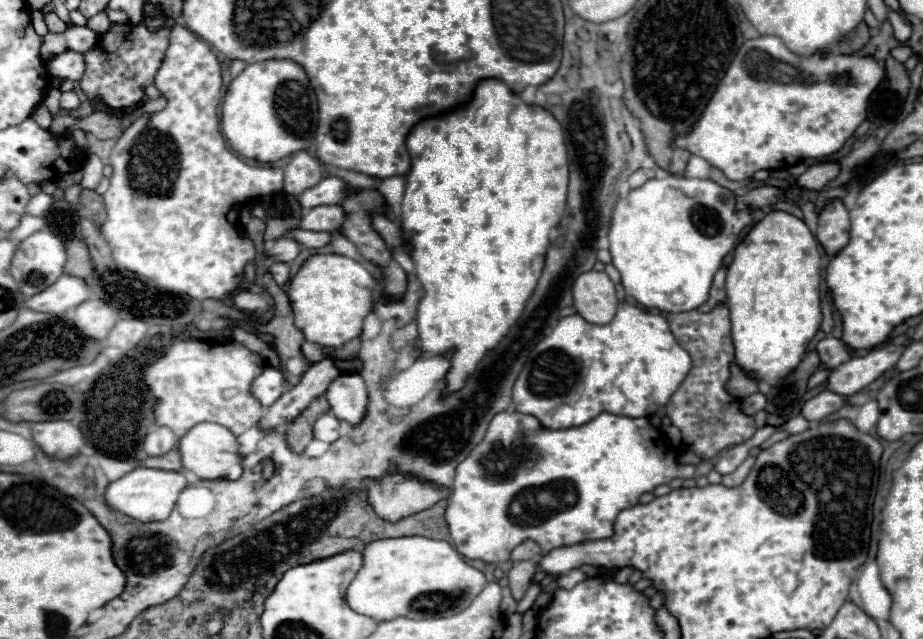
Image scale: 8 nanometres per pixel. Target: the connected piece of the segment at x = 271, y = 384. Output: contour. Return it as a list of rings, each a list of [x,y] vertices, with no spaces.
[[[265,366],[263,372],[251,382],[251,394],[263,404],[263,406],[271,406],[283,392],[283,374],[271,366]]]

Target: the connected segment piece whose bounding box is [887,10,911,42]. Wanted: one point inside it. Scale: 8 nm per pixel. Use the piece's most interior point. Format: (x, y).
(901, 27)

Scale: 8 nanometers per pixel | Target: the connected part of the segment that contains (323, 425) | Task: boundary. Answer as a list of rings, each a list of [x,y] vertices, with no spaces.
[[[323,414],[317,418],[313,426],[313,438],[331,444],[339,438],[339,428],[341,428],[341,422],[333,414]]]

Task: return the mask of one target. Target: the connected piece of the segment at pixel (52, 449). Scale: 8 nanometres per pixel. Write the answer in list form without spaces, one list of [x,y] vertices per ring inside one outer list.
[[[67,420],[35,422],[33,440],[45,454],[57,456],[57,458],[75,456],[75,454],[79,454],[81,446],[85,444],[81,430]]]

